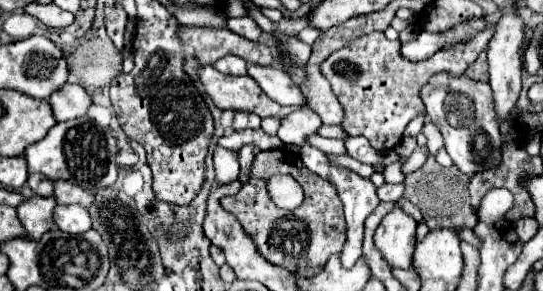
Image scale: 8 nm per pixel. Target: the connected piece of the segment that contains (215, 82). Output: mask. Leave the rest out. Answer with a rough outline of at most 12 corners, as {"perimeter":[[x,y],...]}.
{"perimeter":[[214,66],[196,72],[220,110],[242,110],[260,118],[295,106],[270,100],[250,76],[228,76]]}

